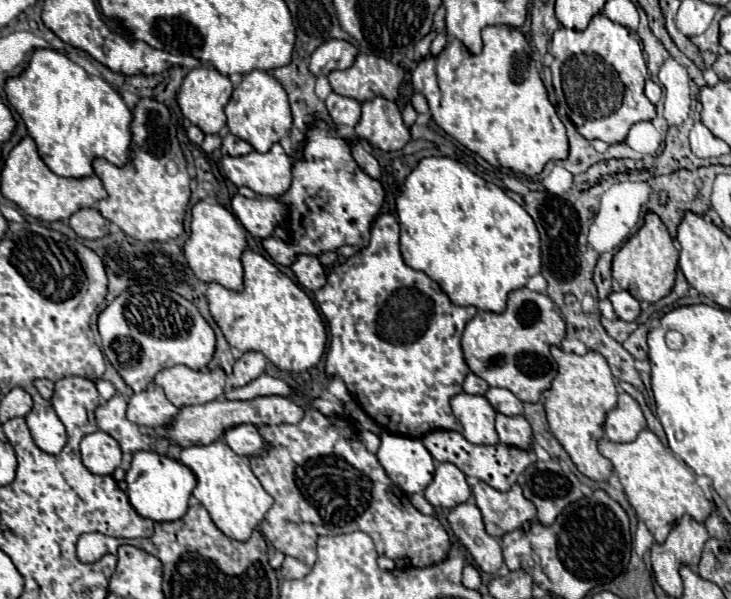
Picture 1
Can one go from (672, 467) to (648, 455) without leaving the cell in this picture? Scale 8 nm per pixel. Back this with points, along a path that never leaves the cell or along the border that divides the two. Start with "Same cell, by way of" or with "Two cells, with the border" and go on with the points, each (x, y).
Same cell, by way of (661, 458)

